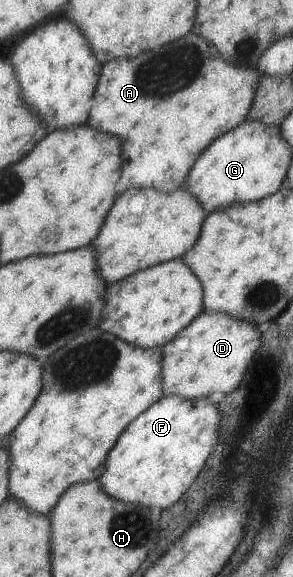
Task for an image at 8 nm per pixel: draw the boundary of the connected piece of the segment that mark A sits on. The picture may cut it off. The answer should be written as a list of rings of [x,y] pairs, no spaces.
[[[195,32],[155,50],[141,52],[135,58],[113,58],[107,64],[103,63],[85,125],[121,140],[123,170],[115,184],[115,195],[127,188],[152,188],[166,193],[183,186],[191,165],[205,147],[245,120],[258,76],[255,67],[229,64],[217,54],[217,50],[213,50],[213,46],[207,46],[203,38],[197,38]]]

